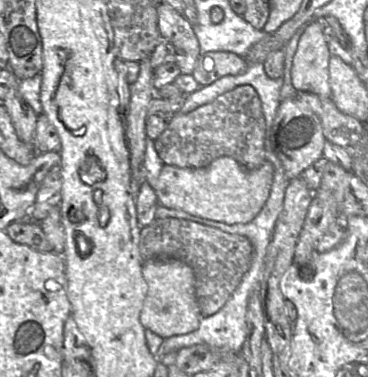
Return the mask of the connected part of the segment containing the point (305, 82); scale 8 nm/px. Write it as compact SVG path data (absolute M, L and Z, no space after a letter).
M314 19L301 36L292 65L292 84L297 92L311 92L331 99L329 44L322 24Z

